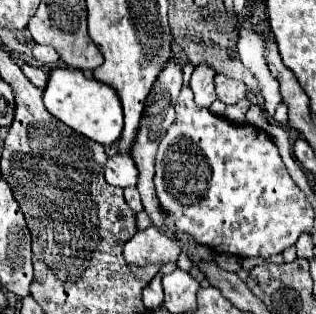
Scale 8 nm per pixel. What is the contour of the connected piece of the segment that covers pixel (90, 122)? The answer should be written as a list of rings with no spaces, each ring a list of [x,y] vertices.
[[[54,68],[44,90],[44,106],[60,122],[102,146],[116,142],[122,134],[122,106],[116,92],[94,78],[86,78],[80,70]]]

